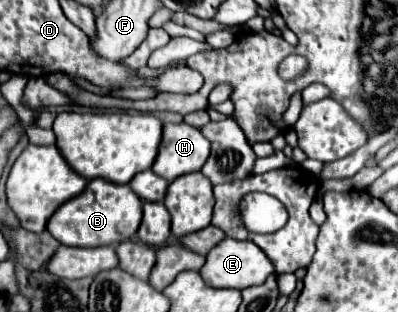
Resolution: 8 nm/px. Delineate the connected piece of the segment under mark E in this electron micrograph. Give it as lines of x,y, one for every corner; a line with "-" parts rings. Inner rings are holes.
228,237
206,255
206,263
200,269
202,279
210,287
232,287
240,291
252,285
262,285
266,277
270,277
272,273
274,273
274,265
258,245
254,245
252,241
234,241

